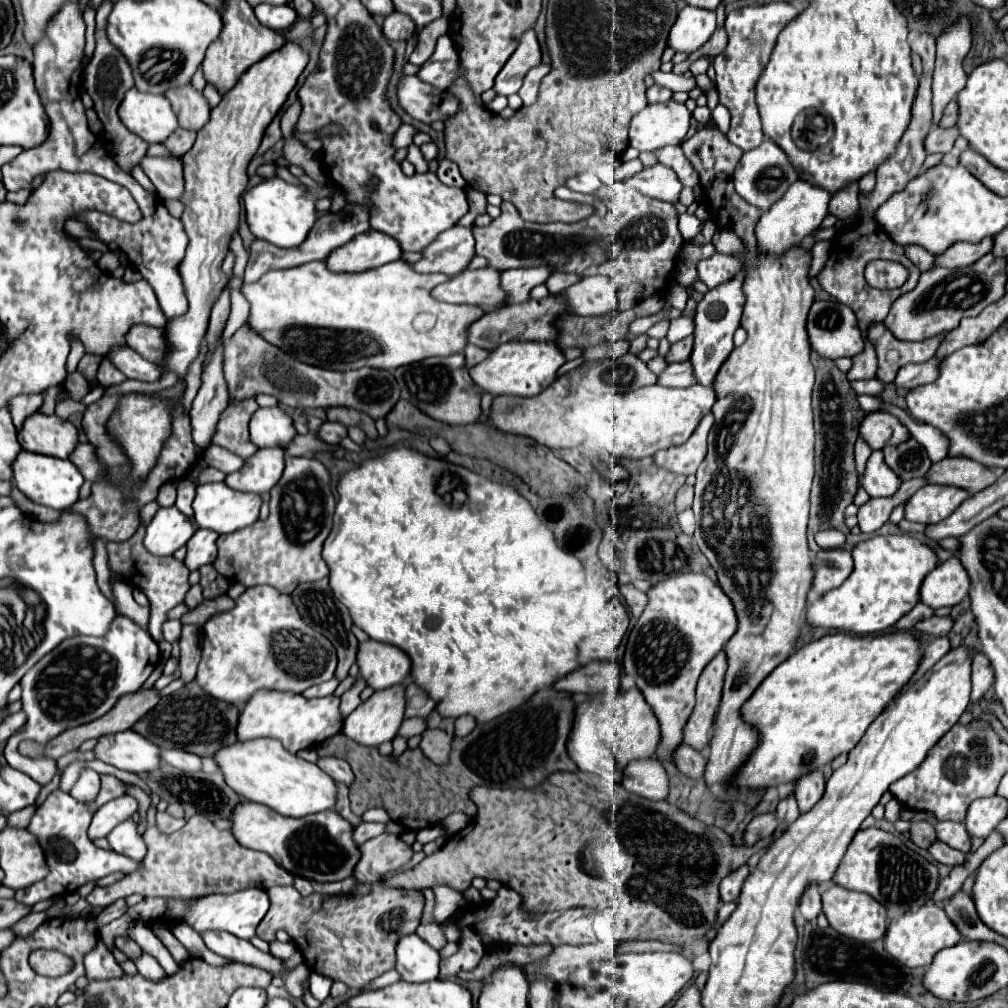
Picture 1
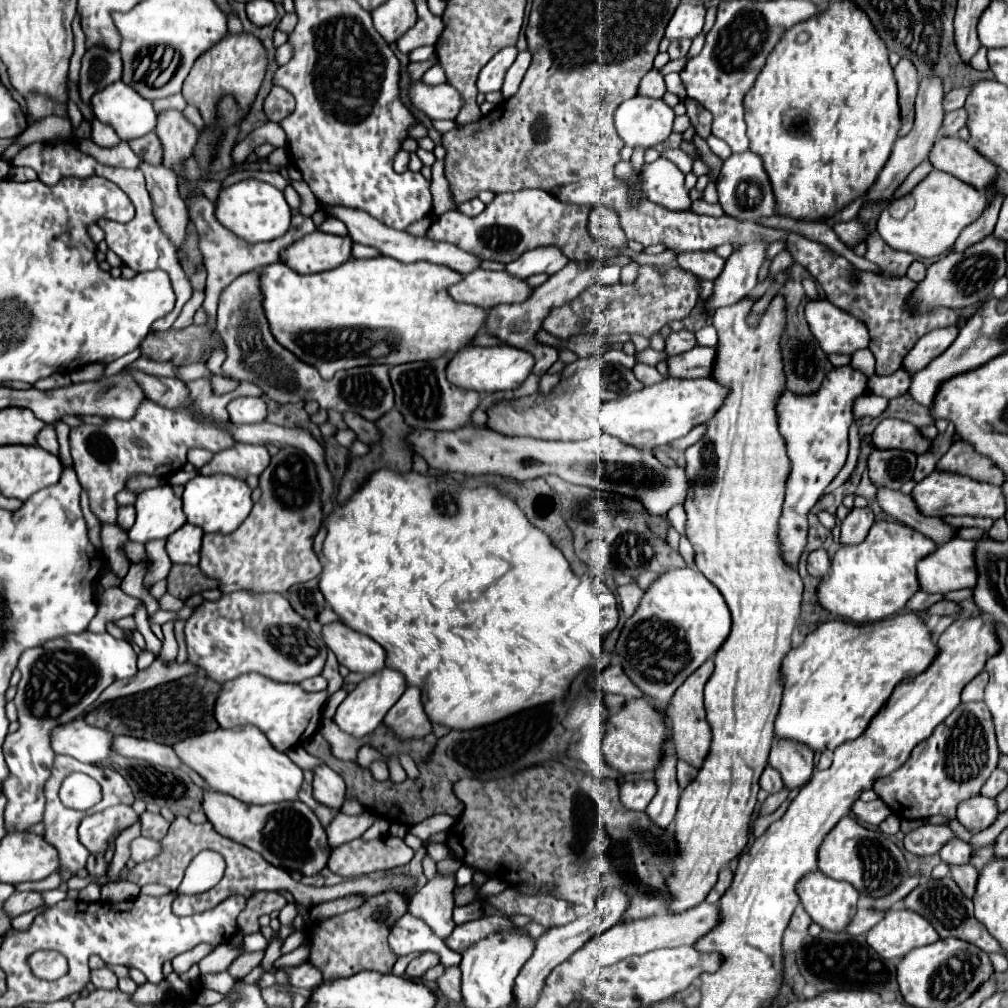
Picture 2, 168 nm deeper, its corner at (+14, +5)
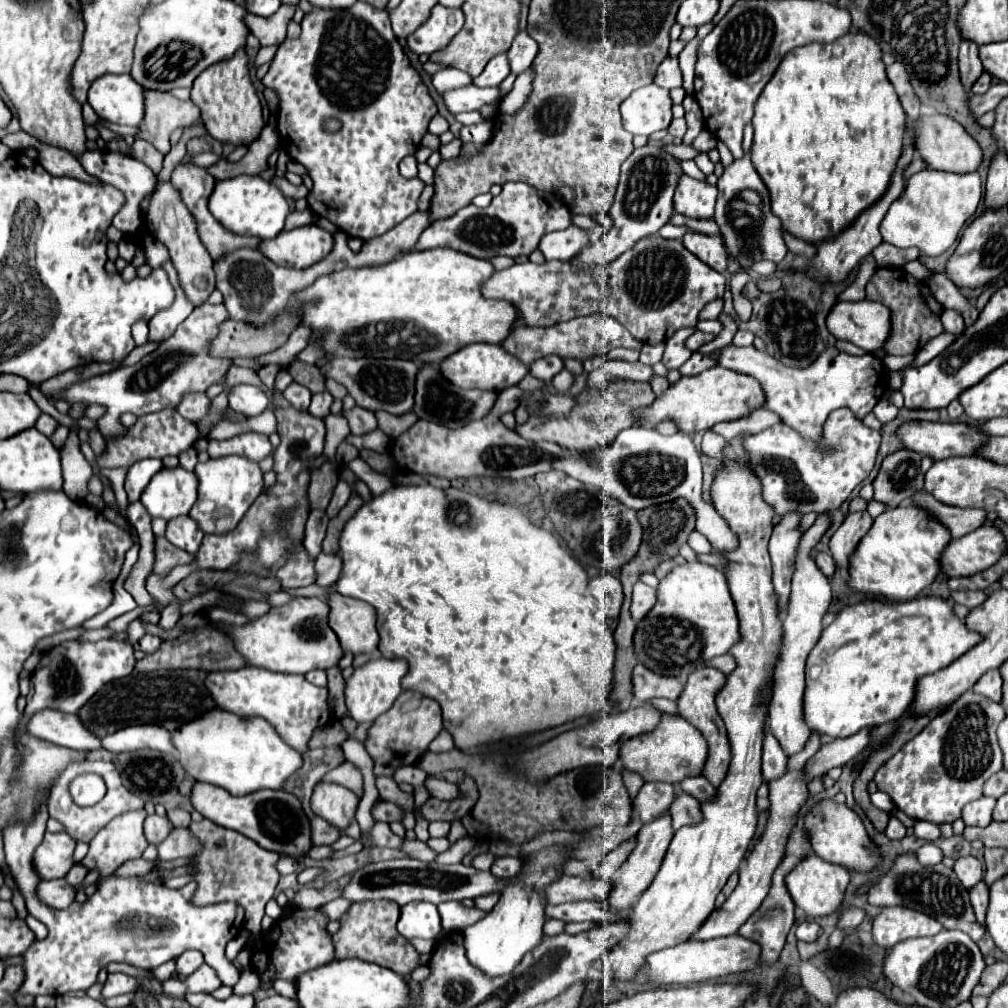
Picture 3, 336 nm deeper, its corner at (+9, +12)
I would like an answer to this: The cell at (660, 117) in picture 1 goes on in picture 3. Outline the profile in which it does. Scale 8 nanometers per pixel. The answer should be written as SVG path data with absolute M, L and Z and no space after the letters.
M646 85L636 89L622 105L622 125L632 135L652 135L668 129L672 121L672 99L662 87Z

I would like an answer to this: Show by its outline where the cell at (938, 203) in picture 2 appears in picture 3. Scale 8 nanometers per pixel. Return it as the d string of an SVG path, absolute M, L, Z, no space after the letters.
M922 169L906 181L902 195L890 205L880 233L882 239L894 247L918 247L928 257L942 255L958 237L964 223L976 213L982 199L980 175L974 173L944 173L936 169Z

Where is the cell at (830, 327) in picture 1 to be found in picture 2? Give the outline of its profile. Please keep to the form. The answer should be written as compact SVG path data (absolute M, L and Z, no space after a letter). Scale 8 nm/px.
M825 298L809 300L805 304L805 320L825 354L853 354L869 344L865 324L857 322L851 314L837 310Z

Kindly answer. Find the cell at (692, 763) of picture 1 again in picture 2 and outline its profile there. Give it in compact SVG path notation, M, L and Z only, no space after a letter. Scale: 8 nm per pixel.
M679 760L677 762L677 780L679 780L679 786L685 788L693 778L697 776L697 768L693 768L689 762L685 760Z

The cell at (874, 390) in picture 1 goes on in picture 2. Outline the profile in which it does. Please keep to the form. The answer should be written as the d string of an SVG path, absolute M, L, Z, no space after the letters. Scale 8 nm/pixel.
M897 370L891 376L873 374L869 378L869 392L883 396L883 398L895 398L909 390L909 382L911 382L909 374L905 374L903 370Z

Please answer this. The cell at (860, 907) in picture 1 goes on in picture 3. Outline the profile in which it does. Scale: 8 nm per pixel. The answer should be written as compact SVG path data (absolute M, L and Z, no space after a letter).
M812 851L806 853L806 857L784 877L786 889L788 889L794 905L800 911L804 911L808 917L822 917L822 915L830 915L836 909L840 909L848 881L850 881L850 873L844 867L840 867L836 863L828 863Z

